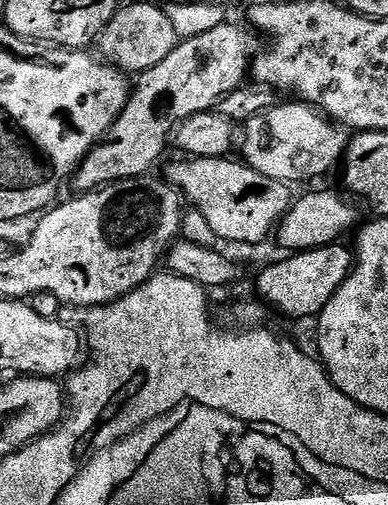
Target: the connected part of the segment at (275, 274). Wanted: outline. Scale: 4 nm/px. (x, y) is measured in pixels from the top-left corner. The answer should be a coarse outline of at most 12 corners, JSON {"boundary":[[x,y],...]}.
{"boundary":[[346,244],[291,253],[258,274],[271,311],[310,318],[354,269]]}

